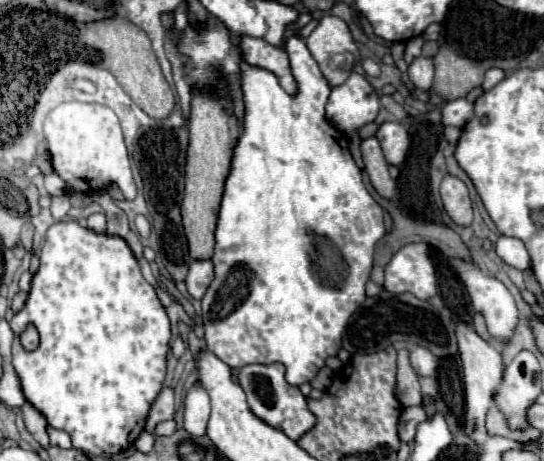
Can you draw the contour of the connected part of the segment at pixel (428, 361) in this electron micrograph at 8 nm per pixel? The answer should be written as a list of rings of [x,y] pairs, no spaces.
[[[414,345],[410,349],[410,363],[412,363],[414,371],[422,377],[434,377],[436,375],[438,359],[428,349],[422,349],[420,345]]]

